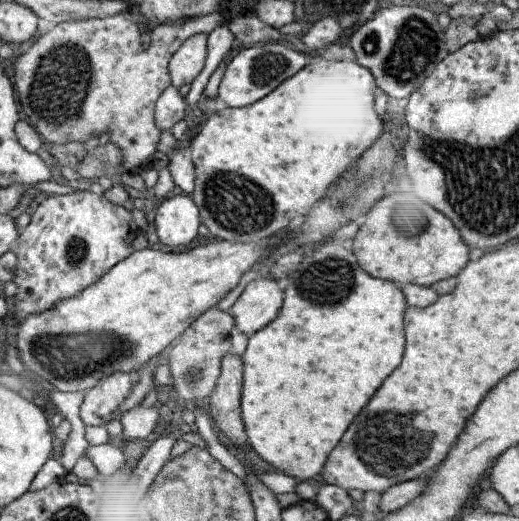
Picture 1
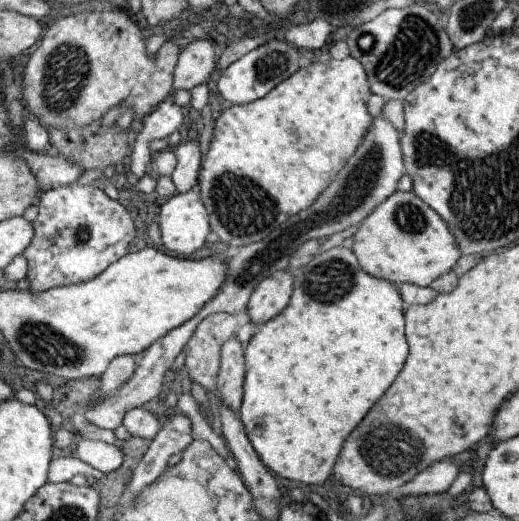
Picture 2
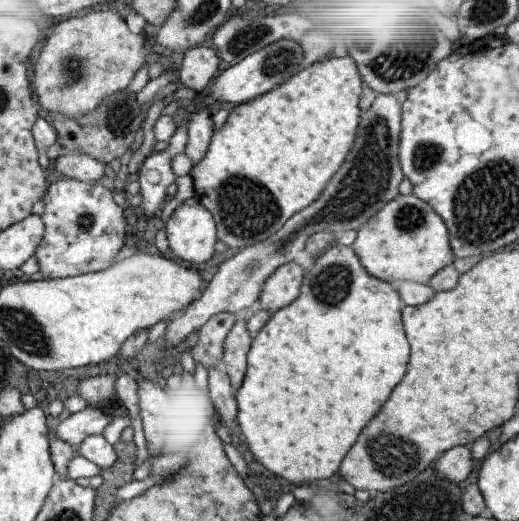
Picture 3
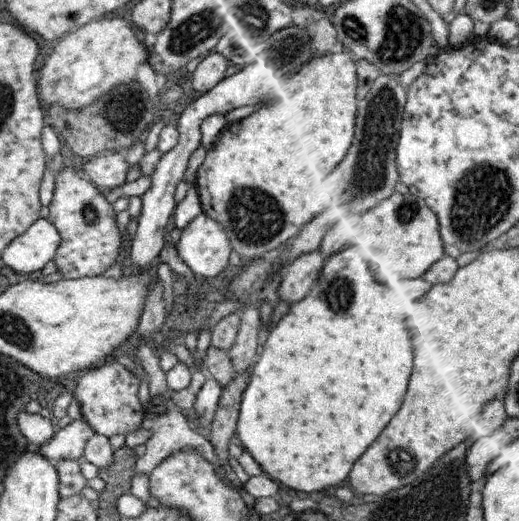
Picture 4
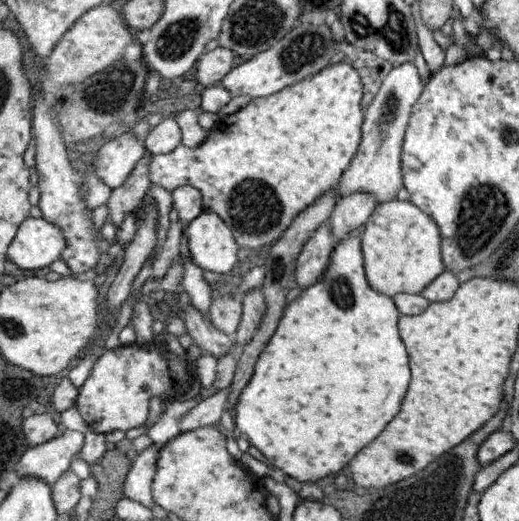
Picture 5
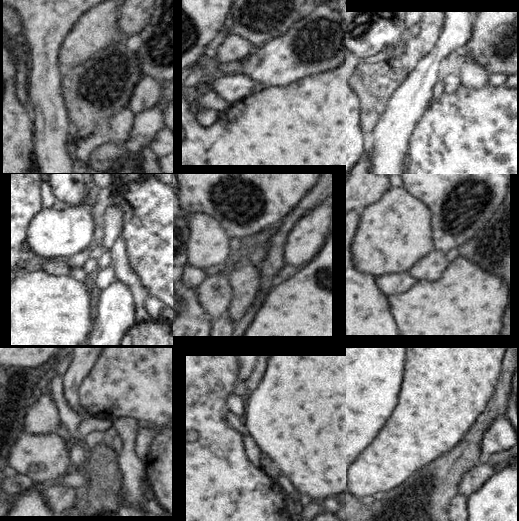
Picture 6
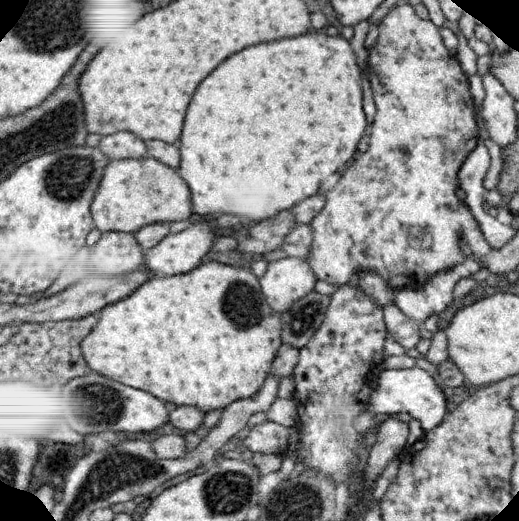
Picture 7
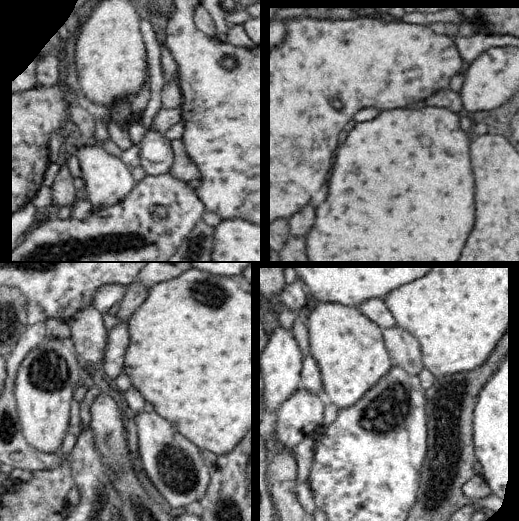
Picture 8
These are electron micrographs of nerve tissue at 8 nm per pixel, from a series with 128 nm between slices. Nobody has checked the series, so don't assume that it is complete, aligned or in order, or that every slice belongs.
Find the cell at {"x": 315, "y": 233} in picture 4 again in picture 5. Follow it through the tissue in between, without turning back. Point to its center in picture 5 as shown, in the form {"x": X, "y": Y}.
{"x": 378, "y": 169}

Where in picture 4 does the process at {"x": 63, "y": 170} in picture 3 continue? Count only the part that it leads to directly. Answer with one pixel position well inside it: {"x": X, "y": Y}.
{"x": 112, "y": 171}

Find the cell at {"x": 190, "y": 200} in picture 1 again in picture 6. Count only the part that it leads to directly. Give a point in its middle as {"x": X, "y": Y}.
{"x": 210, "y": 243}

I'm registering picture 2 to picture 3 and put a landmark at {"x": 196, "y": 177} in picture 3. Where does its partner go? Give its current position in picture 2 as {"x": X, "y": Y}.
{"x": 196, "y": 177}

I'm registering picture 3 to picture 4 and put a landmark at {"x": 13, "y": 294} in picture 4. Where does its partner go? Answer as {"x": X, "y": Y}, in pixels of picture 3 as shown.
{"x": 9, "y": 288}

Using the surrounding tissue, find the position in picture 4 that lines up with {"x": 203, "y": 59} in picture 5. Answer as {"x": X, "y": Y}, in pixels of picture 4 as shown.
{"x": 206, "y": 65}

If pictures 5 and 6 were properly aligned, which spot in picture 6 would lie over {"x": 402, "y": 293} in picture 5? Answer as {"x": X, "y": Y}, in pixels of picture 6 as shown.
{"x": 392, "y": 271}

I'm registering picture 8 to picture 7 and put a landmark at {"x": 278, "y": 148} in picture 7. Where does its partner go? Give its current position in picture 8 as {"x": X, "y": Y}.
{"x": 367, "y": 210}

